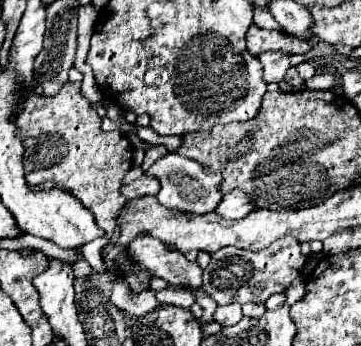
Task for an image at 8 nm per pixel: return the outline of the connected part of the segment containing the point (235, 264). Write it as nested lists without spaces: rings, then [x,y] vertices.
[[[284,236],[260,252],[226,246],[212,254],[210,264],[202,274],[202,290],[208,292],[220,306],[230,302],[264,304],[272,294],[284,292],[294,282],[294,278],[302,272],[304,262],[306,256],[300,252],[300,244],[292,236]]]

